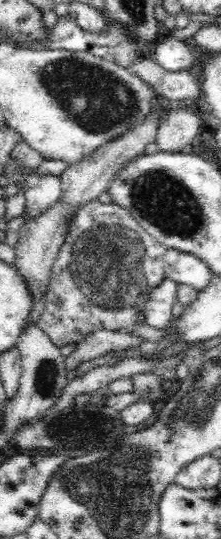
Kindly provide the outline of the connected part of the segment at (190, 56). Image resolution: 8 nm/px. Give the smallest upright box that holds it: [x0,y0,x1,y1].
[153,35,195,71]

